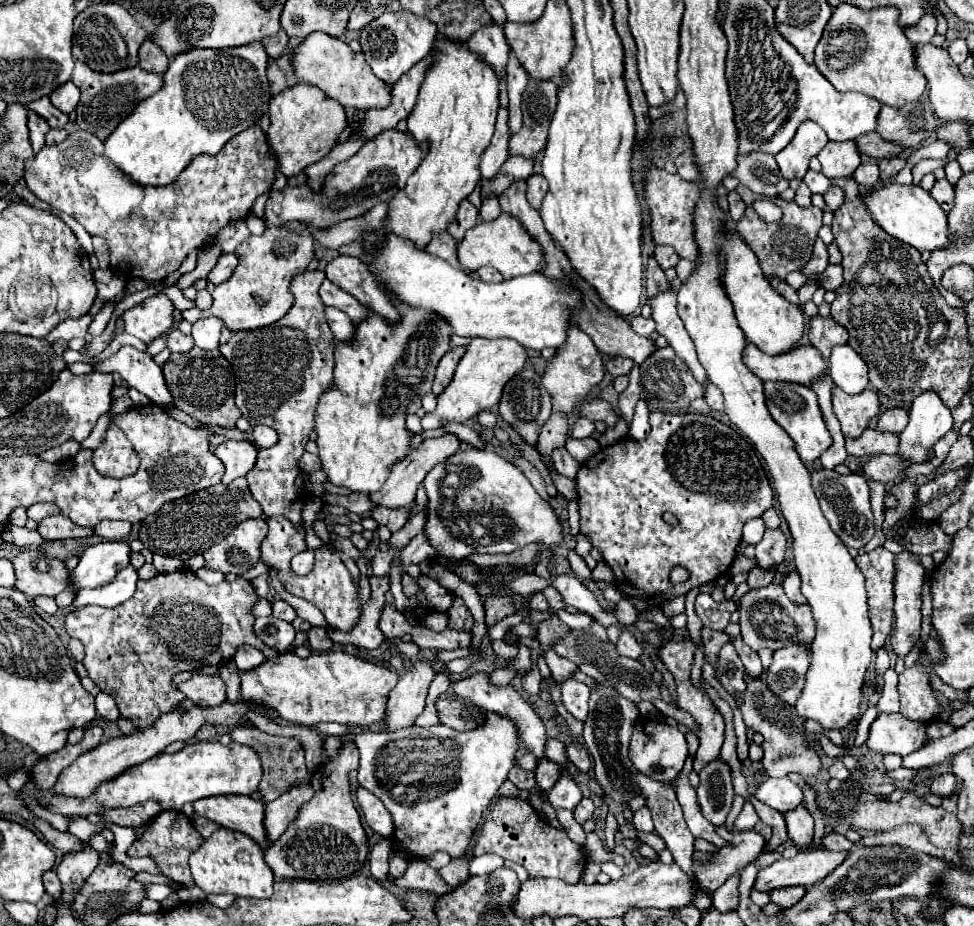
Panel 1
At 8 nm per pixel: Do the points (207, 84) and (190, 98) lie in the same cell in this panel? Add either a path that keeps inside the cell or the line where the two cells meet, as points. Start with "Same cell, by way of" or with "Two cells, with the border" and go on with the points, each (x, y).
Same cell, by way of (197, 92)

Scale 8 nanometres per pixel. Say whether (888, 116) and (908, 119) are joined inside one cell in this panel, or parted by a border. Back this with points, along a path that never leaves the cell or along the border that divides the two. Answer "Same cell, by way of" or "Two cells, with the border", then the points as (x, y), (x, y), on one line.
Same cell, by way of (888, 123)

